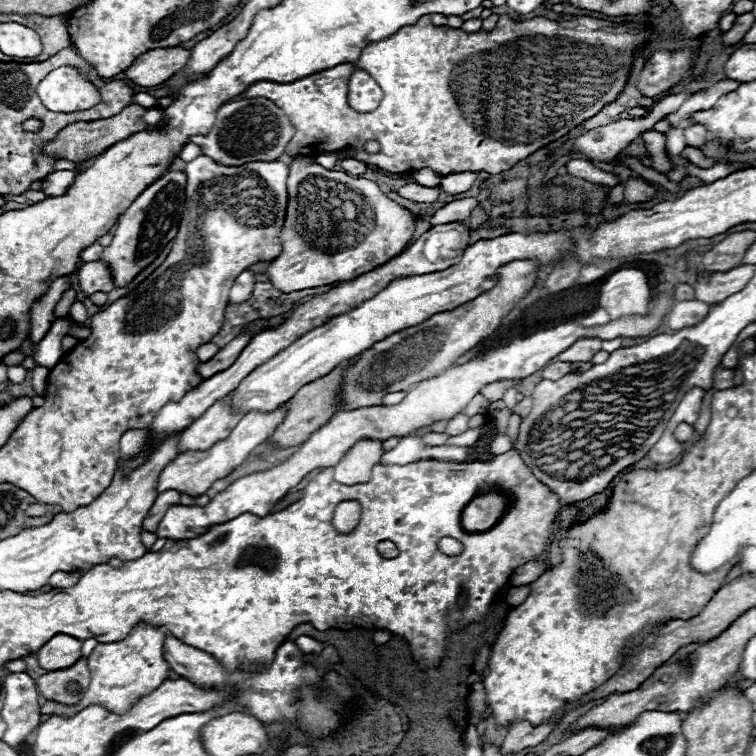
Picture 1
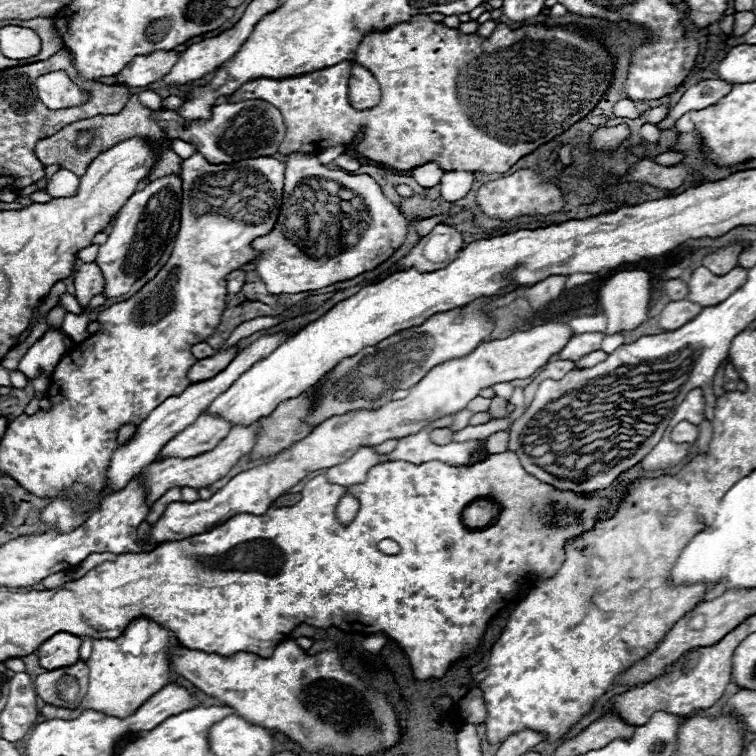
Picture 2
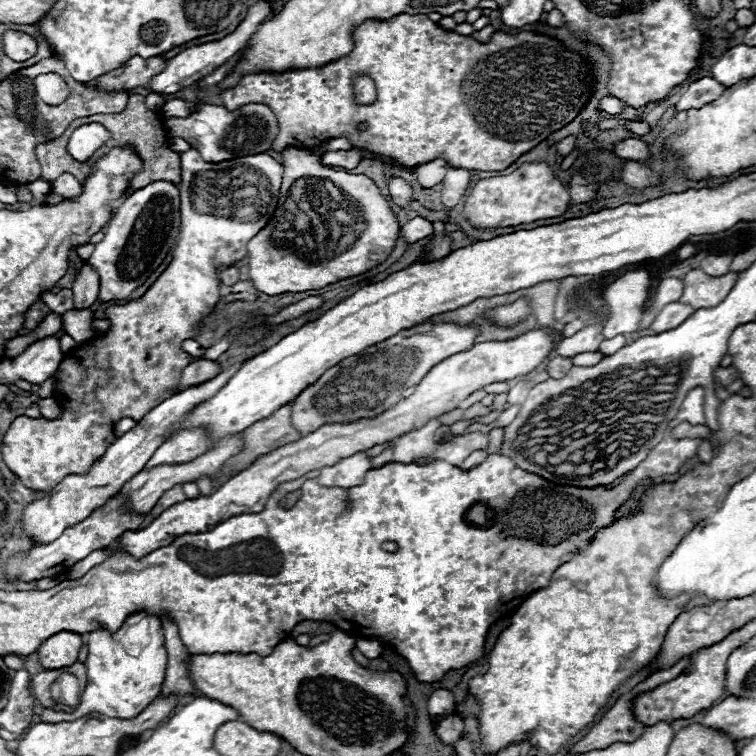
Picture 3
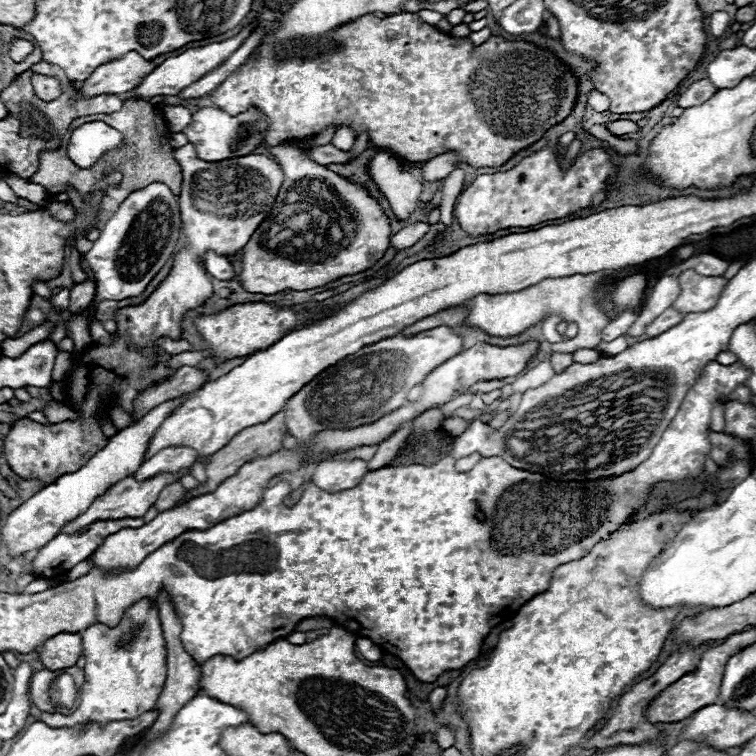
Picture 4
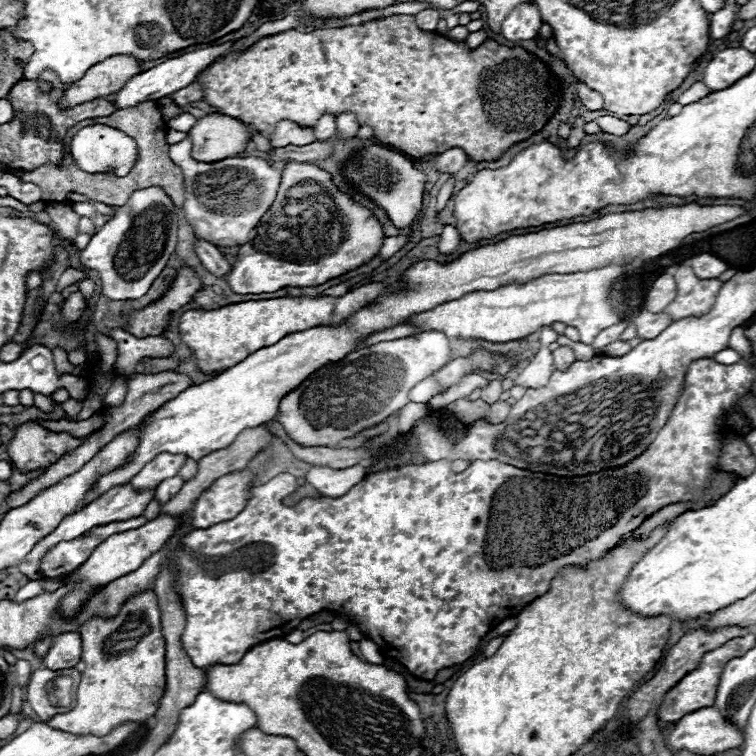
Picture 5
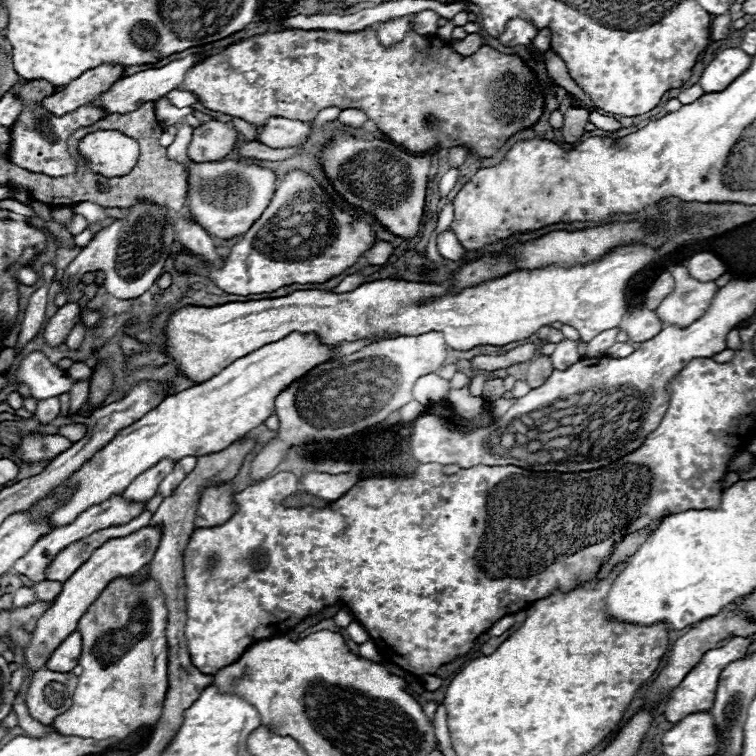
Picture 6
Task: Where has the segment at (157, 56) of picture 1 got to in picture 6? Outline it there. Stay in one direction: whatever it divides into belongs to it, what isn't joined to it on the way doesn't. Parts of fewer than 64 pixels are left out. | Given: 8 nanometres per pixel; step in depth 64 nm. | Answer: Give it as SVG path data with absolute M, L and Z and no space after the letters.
M106 64L88 70L54 96L44 98L42 106L56 116L70 114L72 110L78 110L80 106L96 100L102 92L106 92L116 80L120 80L122 70L124 70L122 66L106 66Z

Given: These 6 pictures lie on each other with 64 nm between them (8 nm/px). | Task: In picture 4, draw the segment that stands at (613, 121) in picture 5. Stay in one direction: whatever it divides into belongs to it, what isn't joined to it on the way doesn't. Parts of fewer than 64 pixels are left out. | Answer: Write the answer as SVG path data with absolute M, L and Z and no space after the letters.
M630 120L606 122L604 126L606 126L606 128L610 130L610 134L614 134L614 136L622 136L622 134L630 134L630 132L638 132L638 130L640 130L640 128L638 128L638 124L630 122Z

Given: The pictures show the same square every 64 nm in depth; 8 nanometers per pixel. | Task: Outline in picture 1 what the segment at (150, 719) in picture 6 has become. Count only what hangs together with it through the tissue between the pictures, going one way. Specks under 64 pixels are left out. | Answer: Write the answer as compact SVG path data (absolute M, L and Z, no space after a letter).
M138 624L134 630L120 642L98 642L94 652L88 656L88 668L90 668L90 686L84 694L84 698L76 706L64 706L58 702L48 700L40 710L42 714L76 714L76 710L84 710L84 706L90 706L92 702L100 702L100 706L108 706L108 710L116 710L116 714L124 714L136 698L142 698L144 694L150 694L160 686L160 682L168 680L170 666L162 656L164 650L164 638L166 632L158 630L156 626Z

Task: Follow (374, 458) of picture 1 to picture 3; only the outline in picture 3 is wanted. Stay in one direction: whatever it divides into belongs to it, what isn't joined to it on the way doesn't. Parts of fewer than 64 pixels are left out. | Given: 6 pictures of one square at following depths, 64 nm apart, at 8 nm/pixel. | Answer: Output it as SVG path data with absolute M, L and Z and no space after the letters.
M358 452L350 458L340 460L334 466L320 470L320 484L328 488L352 488L362 484L364 474L370 470L370 458L364 452Z

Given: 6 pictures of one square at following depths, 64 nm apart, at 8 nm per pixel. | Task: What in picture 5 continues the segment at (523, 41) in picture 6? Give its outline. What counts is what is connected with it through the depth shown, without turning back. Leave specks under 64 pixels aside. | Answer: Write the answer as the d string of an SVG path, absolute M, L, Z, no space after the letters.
M520 4L502 22L502 36L510 42L532 40L532 38L536 38L540 26L542 26L542 22L538 16L538 8L534 4Z

